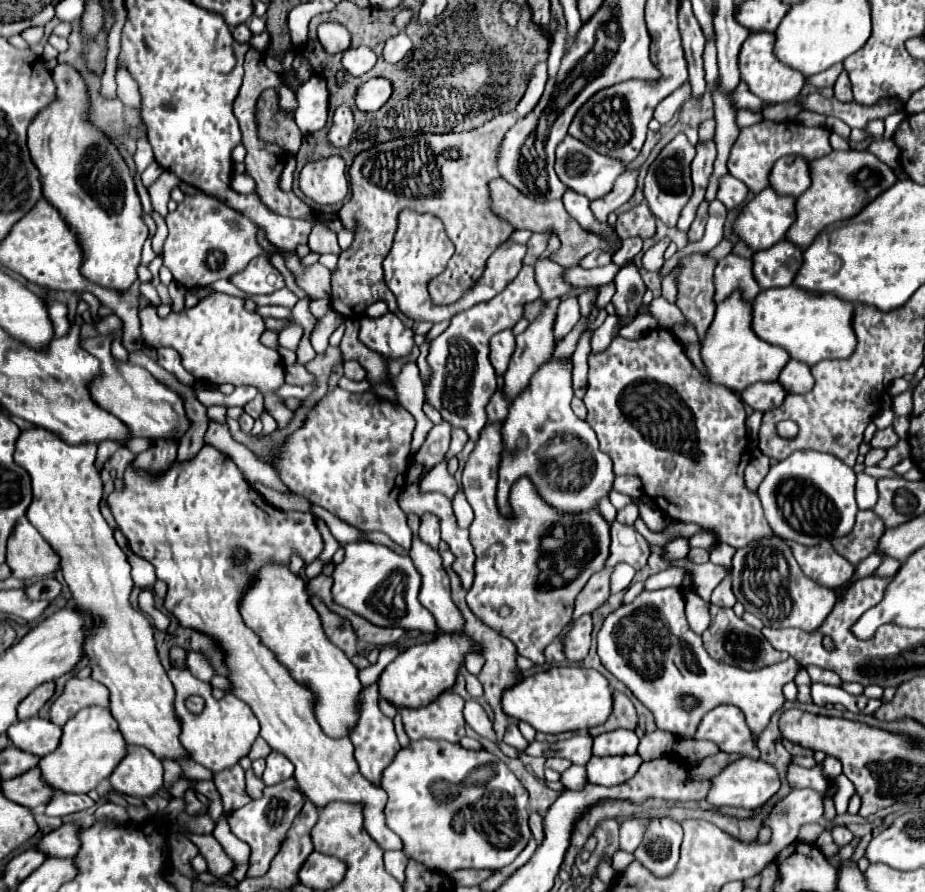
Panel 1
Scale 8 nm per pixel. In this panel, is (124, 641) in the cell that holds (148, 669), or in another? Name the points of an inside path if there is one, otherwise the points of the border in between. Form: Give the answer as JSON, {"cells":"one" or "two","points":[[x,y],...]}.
{"cells":"one","points":[[136,654]]}

